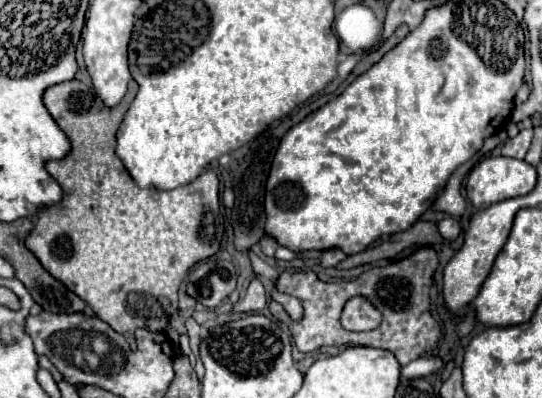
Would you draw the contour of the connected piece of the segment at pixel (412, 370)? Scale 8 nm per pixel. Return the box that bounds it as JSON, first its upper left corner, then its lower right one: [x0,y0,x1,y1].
[401,356,443,378]

